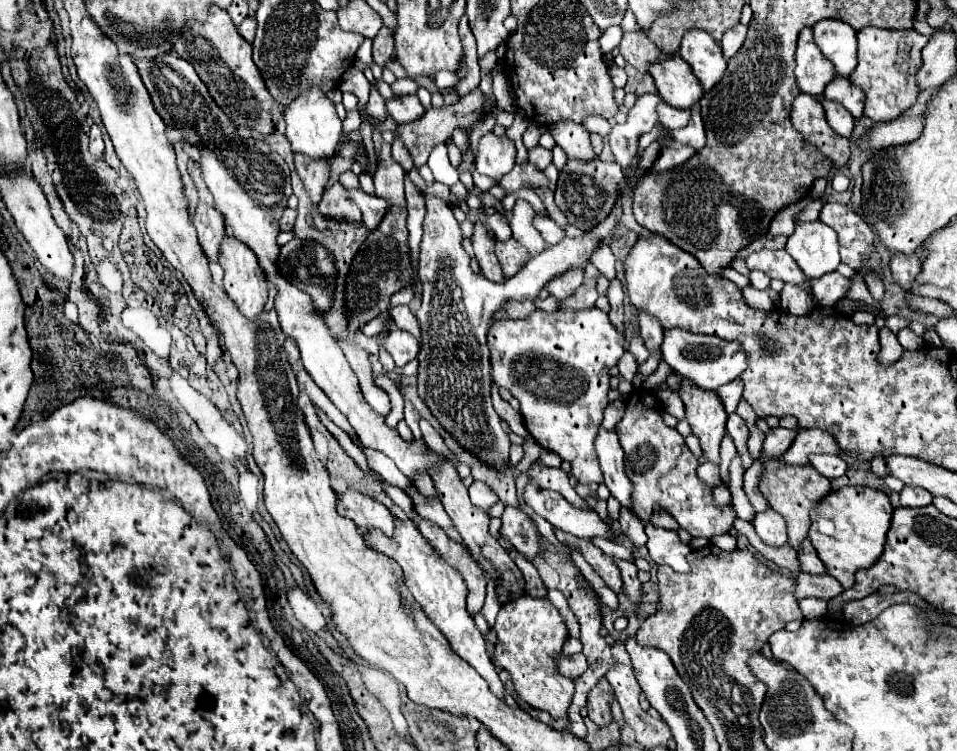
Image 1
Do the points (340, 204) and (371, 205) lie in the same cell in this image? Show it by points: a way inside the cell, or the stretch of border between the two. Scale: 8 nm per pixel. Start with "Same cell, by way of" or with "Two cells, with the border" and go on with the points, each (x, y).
Two cells, with the border (346, 190), (346, 195), (359, 207), (359, 210), (361, 211), (362, 223)

